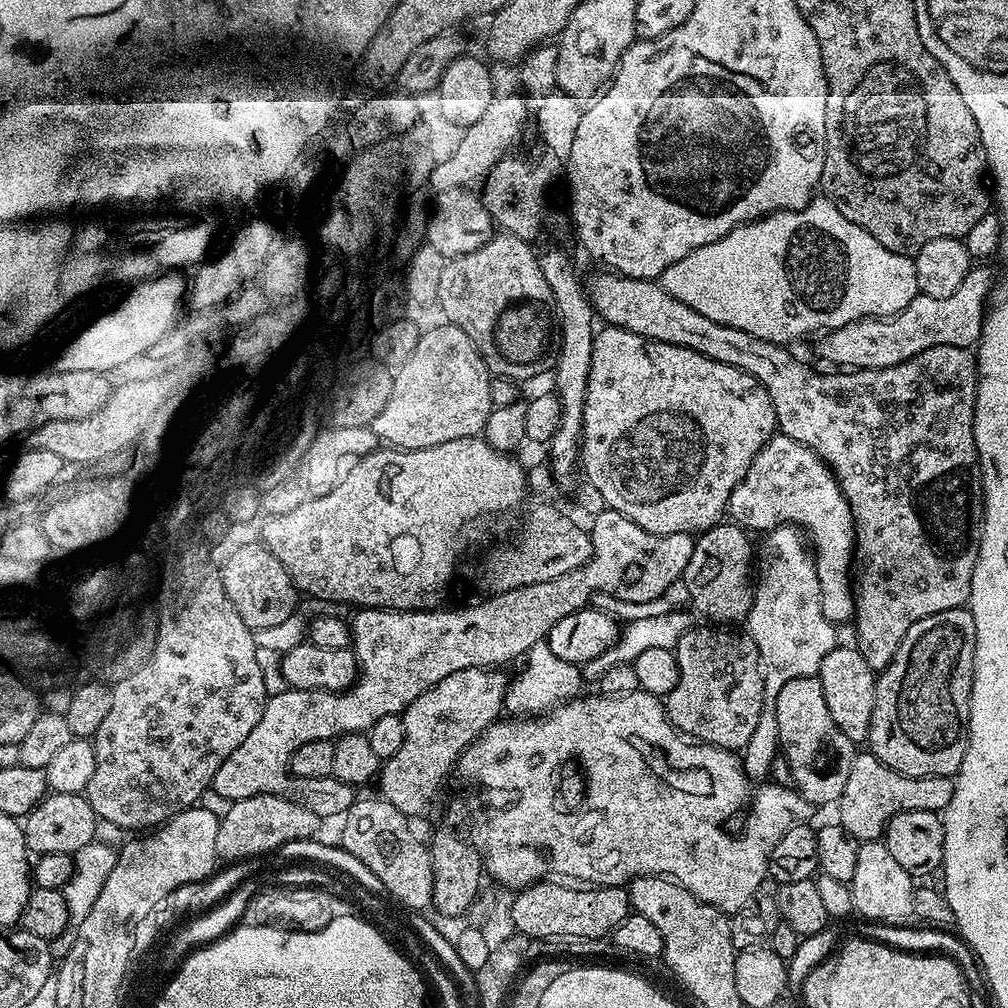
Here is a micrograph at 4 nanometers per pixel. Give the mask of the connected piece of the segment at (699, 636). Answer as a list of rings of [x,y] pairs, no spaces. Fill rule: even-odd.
[[[700,626],[693,627],[692,630],[688,631],[686,634],[682,636],[682,638],[679,639],[679,642],[676,644],[676,647],[674,649],[676,653],[676,657],[678,658],[678,664],[679,664],[679,682],[678,686],[674,688],[674,690],[669,694],[669,696],[666,697],[666,707],[668,710],[668,719],[671,720],[672,725],[674,725],[679,732],[684,733],[685,736],[694,739],[699,740],[702,744],[713,744],[714,746],[718,746],[719,748],[725,748],[726,750],[730,750],[731,752],[739,753],[741,750],[747,749],[748,743],[750,742],[750,737],[754,735],[754,730],[758,727],[758,722],[762,718],[762,714],[764,711],[766,711],[766,701],[764,699],[764,666],[760,663],[760,651],[758,650],[758,646],[754,642],[754,638],[752,636],[749,636],[747,631],[740,630],[740,632],[732,632],[736,630],[731,630],[728,628],[719,628],[716,626],[704,626],[708,628],[700,628]]]

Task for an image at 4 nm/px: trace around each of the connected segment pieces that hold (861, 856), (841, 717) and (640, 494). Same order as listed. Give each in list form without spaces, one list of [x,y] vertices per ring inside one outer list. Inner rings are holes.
[[[866,840],[861,843],[850,887],[855,915],[865,916],[865,921],[900,926],[907,921],[904,919],[912,916],[916,893],[914,877],[902,870],[902,865],[890,855],[890,850],[880,840]]]
[[[837,646],[826,654],[826,658],[822,658],[818,675],[822,694],[826,694],[826,706],[830,706],[830,718],[838,722],[838,730],[850,738],[853,746],[863,745],[870,734],[870,718],[874,714],[877,673],[873,672],[856,647]]]
[[[621,328],[601,329],[592,341],[588,398],[584,403],[582,472],[592,483],[591,491],[602,494],[611,511],[630,518],[650,534],[709,532],[725,519],[732,492],[746,478],[756,455],[777,435],[770,394],[746,370],[714,362],[698,350],[647,340]]]

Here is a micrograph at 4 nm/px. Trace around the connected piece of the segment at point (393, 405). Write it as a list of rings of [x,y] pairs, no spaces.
[[[448,326],[448,329],[433,342],[432,349],[430,349],[428,353],[426,352],[427,351],[411,365],[410,371],[407,373],[409,376],[405,378],[404,385],[402,385],[401,388],[399,385],[399,387],[395,389],[394,397],[389,401],[387,411],[385,411],[384,415],[379,420],[375,421],[374,424],[374,429],[376,428],[377,434],[388,443],[385,445],[391,446],[396,450],[413,452],[419,448],[438,448],[441,444],[454,444],[461,440],[479,437],[481,433],[487,429],[489,420],[494,413],[494,407],[491,400],[491,384],[494,376],[488,367],[488,363],[484,360],[484,355],[477,350],[475,342],[469,338],[467,332],[464,332],[455,326]]]

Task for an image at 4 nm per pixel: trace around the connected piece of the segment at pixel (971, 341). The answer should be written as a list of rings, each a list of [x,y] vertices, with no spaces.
[[[974,266],[966,278],[962,278],[962,286],[958,286],[950,298],[930,298],[918,294],[904,309],[892,316],[869,316],[831,329],[819,337],[820,356],[837,369],[855,370],[898,366],[898,362],[906,362],[914,358],[914,354],[922,354],[922,350],[934,346],[971,349],[980,339],[986,301],[991,297],[993,287],[994,275],[991,270]]]

